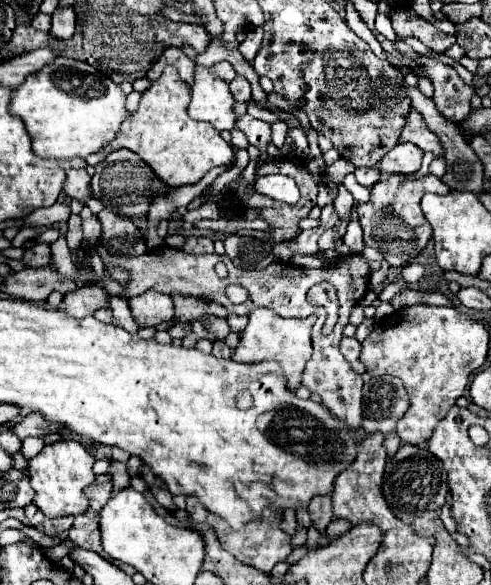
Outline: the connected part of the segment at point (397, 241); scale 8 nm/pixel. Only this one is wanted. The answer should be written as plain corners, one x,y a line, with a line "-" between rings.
388,174
370,188
370,200
366,204
358,204
356,208
364,230
364,244
380,250
390,266
404,266
412,262
426,248
432,236
432,226
420,210
420,200
426,192
448,194
450,188
434,174
420,178
414,178
412,174

